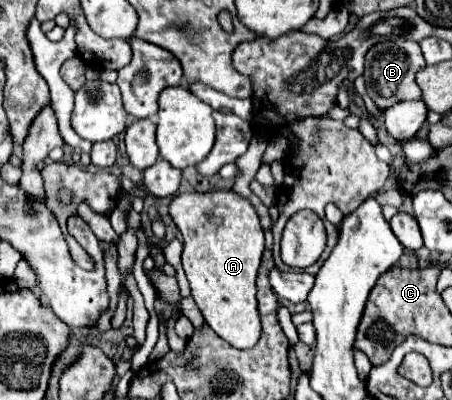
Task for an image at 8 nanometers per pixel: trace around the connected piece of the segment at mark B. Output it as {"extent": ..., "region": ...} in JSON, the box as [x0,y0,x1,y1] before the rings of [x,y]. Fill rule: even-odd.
{"extent":[362,39,426,109],"region":[[[386,39],[366,53],[366,69],[362,73],[366,81],[366,91],[376,103],[378,109],[388,109],[398,101],[410,101],[410,99],[420,99],[420,89],[416,87],[416,73],[426,67],[426,61],[422,57],[420,45],[416,41],[408,39]]]}

